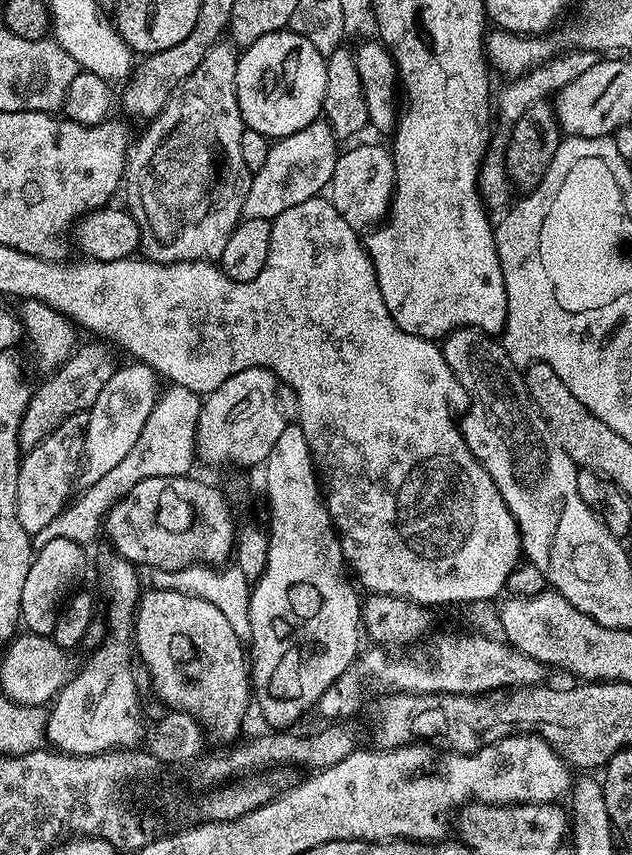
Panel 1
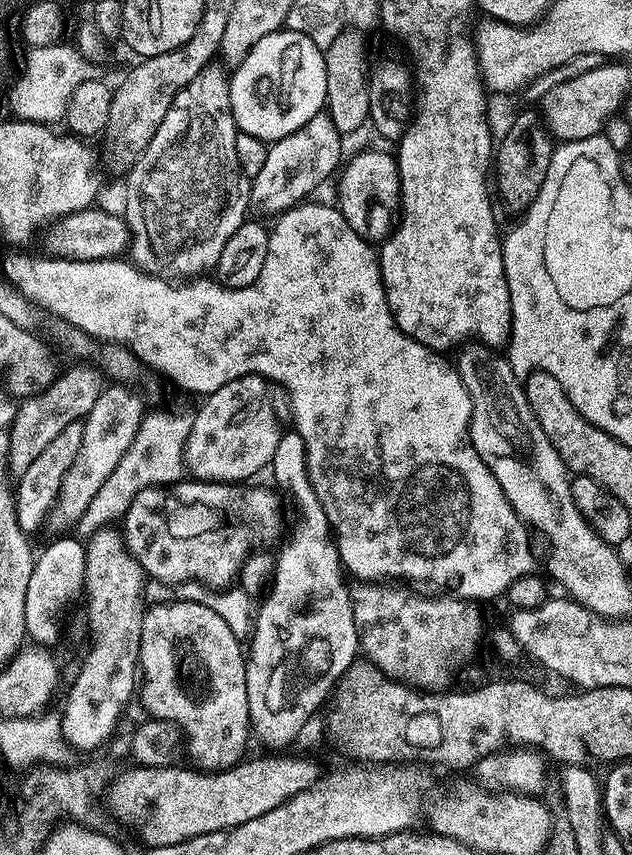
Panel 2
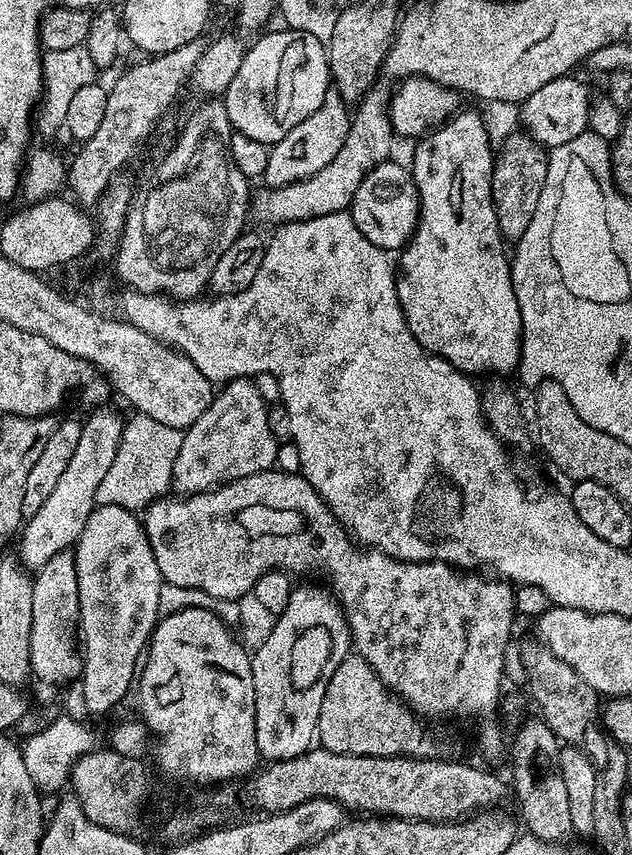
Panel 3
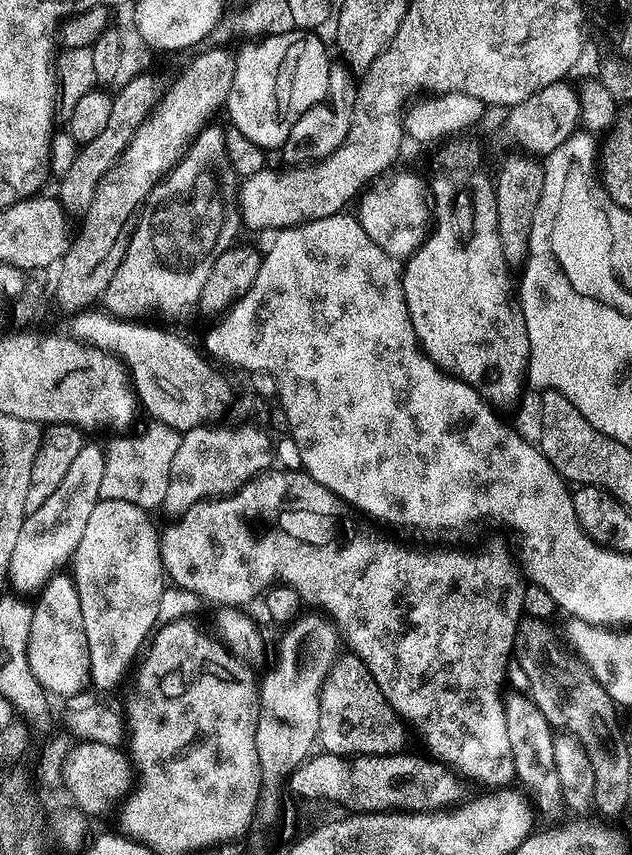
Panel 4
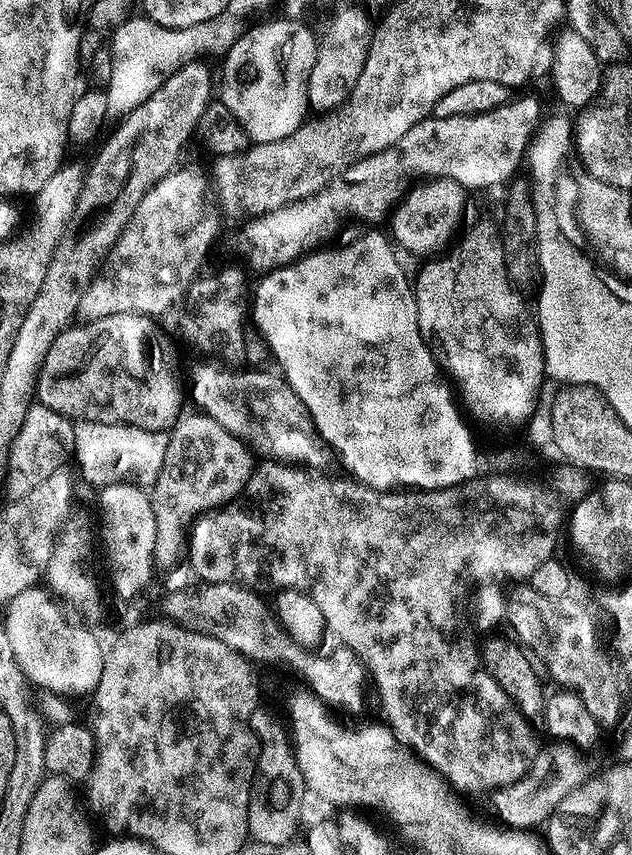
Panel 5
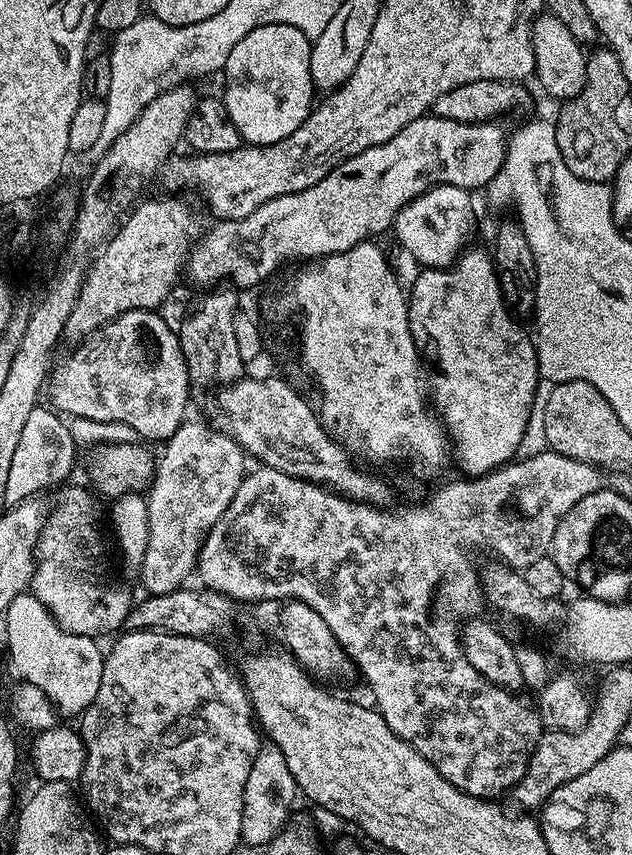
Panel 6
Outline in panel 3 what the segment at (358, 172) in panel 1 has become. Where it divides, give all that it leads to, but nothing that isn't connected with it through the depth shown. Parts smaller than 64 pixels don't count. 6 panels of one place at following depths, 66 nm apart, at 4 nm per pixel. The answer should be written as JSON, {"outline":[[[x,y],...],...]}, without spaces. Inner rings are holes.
{"outline":[[[389,158],[373,166],[362,178],[350,205],[352,221],[358,230],[362,230],[362,234],[366,234],[374,246],[385,250],[403,249],[416,231],[420,218],[420,195],[416,183],[412,181],[411,171],[394,161]]]}

